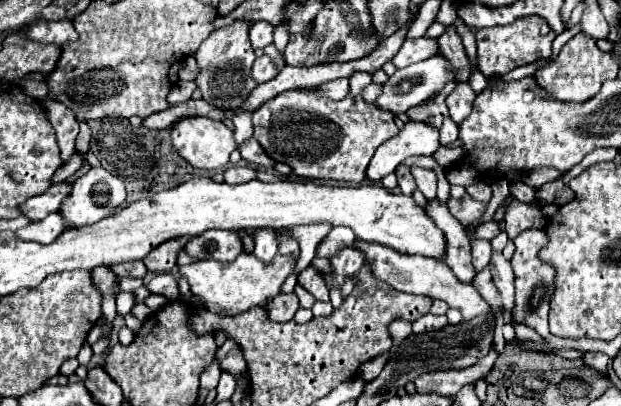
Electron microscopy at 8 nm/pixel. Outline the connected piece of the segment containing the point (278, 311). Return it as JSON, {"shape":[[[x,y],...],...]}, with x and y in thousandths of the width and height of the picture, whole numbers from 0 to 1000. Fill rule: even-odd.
{"shape":[[[451,722],[441,736],[435,736],[425,756],[428,756],[428,776],[435,791],[461,796],[480,766],[480,732],[477,732],[477,722],[464,722],[464,727]]]}

